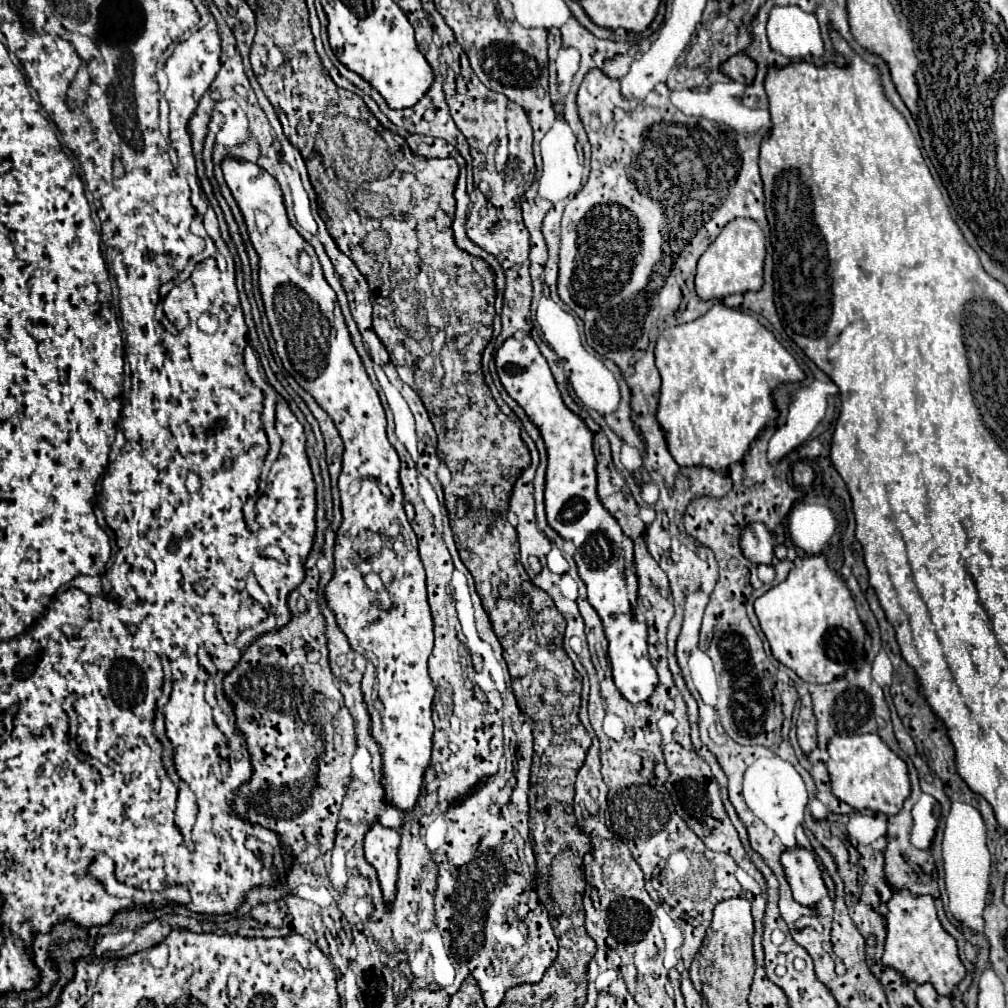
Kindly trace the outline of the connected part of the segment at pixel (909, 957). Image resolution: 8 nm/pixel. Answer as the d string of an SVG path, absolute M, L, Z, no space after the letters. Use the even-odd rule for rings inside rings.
M902 888L892 892L892 898L888 900L886 908L888 936L882 964L902 972L908 980L914 980L918 984L930 982L938 994L952 994L952 990L964 978L966 970L958 958L956 940L944 930L942 922L936 916L934 898L928 894L912 896L906 888Z

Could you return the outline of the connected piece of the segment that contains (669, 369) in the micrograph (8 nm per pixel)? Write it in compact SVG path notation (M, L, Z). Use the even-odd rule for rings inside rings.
M722 302L714 304L704 316L692 320L692 322L686 322L686 324L680 324L680 326L674 326L674 328L666 328L660 338L658 338L658 344L656 344L656 366L662 374L662 394L660 394L660 410L658 410L658 418L660 418L660 424L664 426L664 432L666 432L666 438L668 438L668 448L670 448L670 454L674 456L674 460L680 464L680 466L708 466L712 470L726 470L732 462L738 462L742 460L742 456L746 454L750 442L758 436L758 432L774 418L778 418L778 410L776 410L776 404L772 400L772 392L778 384L784 384L784 382L802 382L806 376L802 372L802 368L798 366L798 362L792 358L792 354L776 340L776 336L764 328L754 316L750 314L744 314L740 310L734 310L734 308L726 308Z

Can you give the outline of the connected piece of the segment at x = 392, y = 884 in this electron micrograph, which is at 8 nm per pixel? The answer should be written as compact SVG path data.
M374 824L364 838L364 852L366 852L364 856L378 872L378 880L386 902L392 902L396 896L398 846L400 846L398 830L382 828L382 824Z

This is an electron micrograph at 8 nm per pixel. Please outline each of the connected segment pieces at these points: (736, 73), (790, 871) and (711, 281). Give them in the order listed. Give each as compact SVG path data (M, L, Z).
M736 54L728 62L724 62L722 72L740 84L746 82L744 86L750 86L756 76L756 62L752 58L748 58L746 54Z
M804 848L786 850L782 862L796 902L808 908L816 908L816 904L828 896L828 888L814 854Z
M736 218L724 226L720 236L708 246L698 260L696 270L696 294L700 300L722 300L730 294L758 292L764 284L764 258L766 258L766 236L756 220Z

